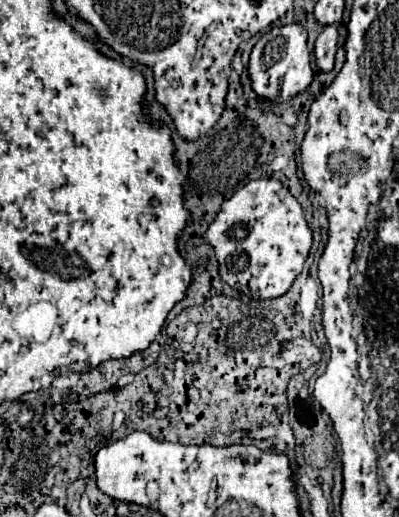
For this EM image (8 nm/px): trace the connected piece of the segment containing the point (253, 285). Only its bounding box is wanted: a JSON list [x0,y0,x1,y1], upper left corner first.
[204,179,312,299]

